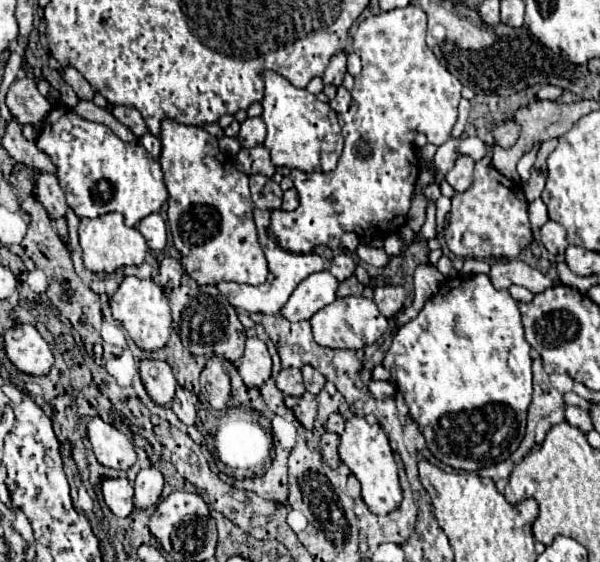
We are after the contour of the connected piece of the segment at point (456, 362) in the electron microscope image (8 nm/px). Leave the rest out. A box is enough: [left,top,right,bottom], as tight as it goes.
[383,275,531,471]

